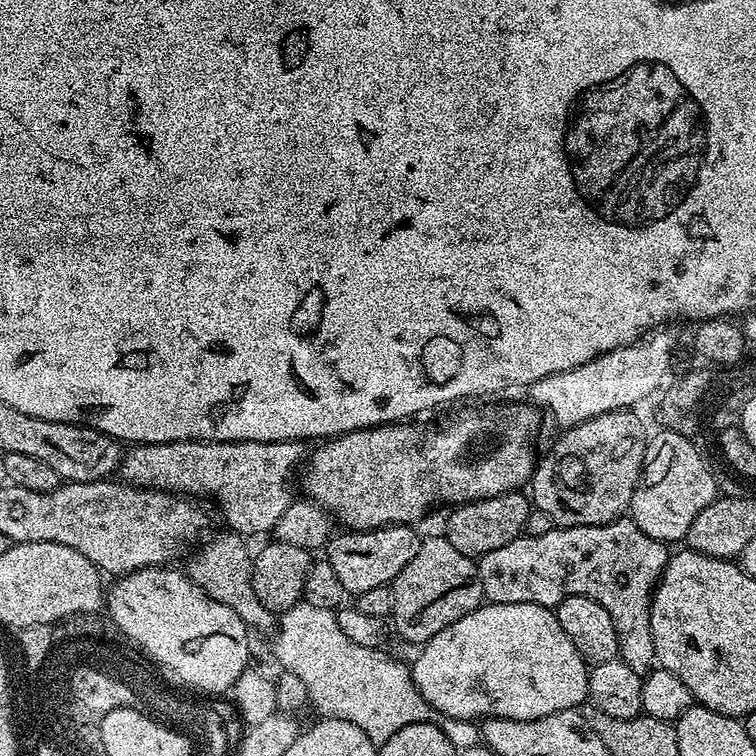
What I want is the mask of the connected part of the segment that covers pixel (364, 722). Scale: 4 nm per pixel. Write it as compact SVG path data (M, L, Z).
M366 646L348 648L348 652L344 652L344 660L340 660L340 668L348 668L348 676L340 676L341 719L353 722L377 746L392 738L403 726L429 723L436 714L435 709L421 697L416 683L413 682L411 667L406 662L404 664L394 660L384 651L382 648Z

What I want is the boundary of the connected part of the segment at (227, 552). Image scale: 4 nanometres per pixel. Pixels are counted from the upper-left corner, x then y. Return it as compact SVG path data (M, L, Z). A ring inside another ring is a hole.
M224 530L221 536L213 540L205 539L195 549L192 557L189 555L186 575L210 598L230 606L238 618L248 625L249 629L271 633L277 627L277 613L266 610L262 602L258 602L258 594L254 594L254 582L252 581L253 549L248 549L245 537L236 535L231 530Z

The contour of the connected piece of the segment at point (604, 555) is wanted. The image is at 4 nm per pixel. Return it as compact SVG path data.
M621 518L612 524L573 528L554 526L546 534L519 536L507 546L490 550L490 554L479 557L478 567L484 598L490 604L537 604L554 610L571 596L594 598L594 602L598 602L598 606L602 606L606 614L614 618L614 630L620 643L619 659L624 660L630 670L643 678L657 663L650 630L650 610L652 596L656 593L656 585L660 583L660 575L668 565L669 555L670 548L665 541L650 538L650 534L642 534L631 518Z

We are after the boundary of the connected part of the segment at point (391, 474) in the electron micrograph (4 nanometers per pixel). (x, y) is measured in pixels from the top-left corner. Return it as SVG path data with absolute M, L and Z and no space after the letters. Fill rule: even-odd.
M531 403L524 404L500 404L497 408L472 408L469 412L460 412L445 428L423 428L420 424L413 422L397 422L394 424L380 424L377 428L357 428L354 432L343 432L341 436L334 436L317 443L316 448L311 449L306 460L304 472L304 488L307 499L313 504L320 505L325 512L331 514L337 521L340 520L345 529L354 532L365 532L371 528L385 528L387 524L407 524L415 525L415 520L420 520L435 504L448 504L455 506L458 504L468 504L471 500L481 500L482 498L494 498L498 494L507 492L519 492L531 481L533 472L536 471L538 463L538 451L536 452L536 435L540 432L540 416Z

